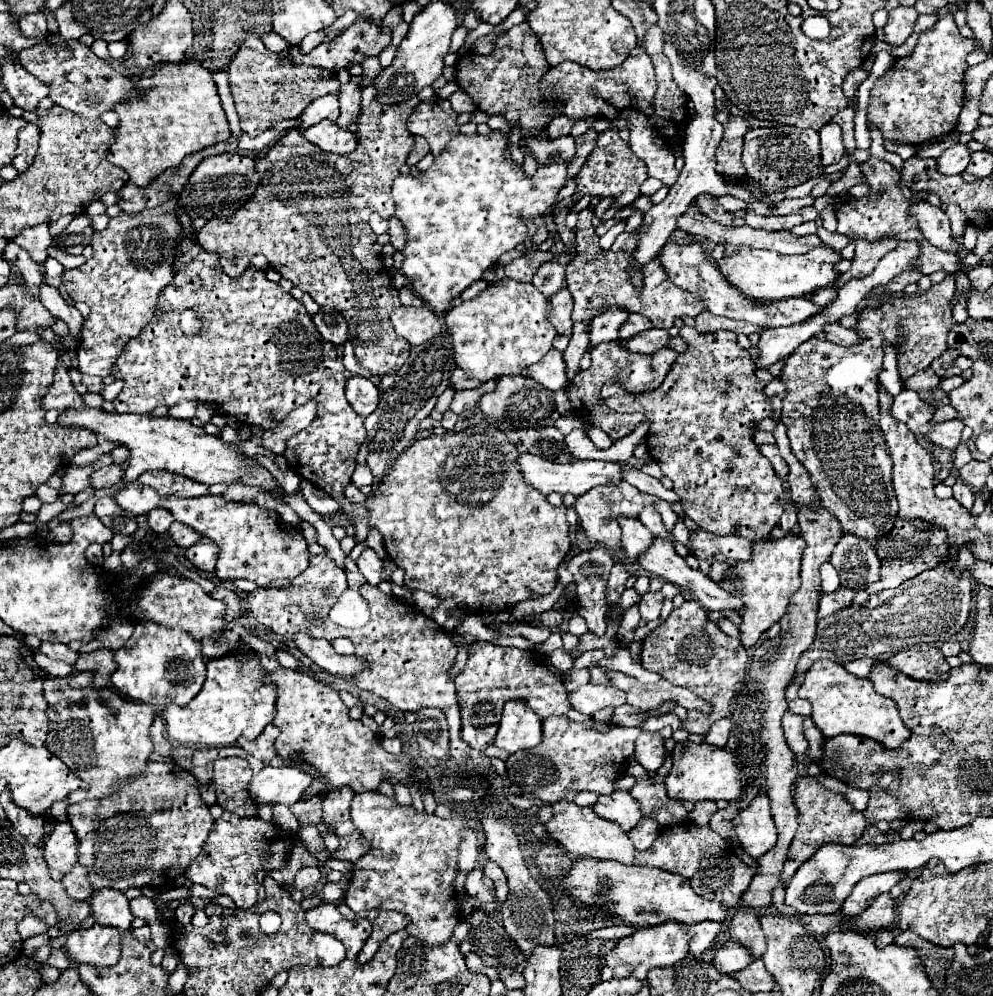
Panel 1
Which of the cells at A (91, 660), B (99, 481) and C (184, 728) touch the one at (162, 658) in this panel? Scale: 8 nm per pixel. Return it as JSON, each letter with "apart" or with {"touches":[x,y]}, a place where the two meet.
{"A":{"touches":[112,671]},"B":"apart","C":{"touches":[195,695]}}

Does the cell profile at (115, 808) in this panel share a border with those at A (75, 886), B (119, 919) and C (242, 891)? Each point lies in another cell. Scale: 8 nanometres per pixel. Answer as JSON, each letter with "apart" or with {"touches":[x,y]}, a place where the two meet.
{"A":{"touches":[86,875]},"B":{"touches":[109,888]},"C":{"touches":[201,849]}}

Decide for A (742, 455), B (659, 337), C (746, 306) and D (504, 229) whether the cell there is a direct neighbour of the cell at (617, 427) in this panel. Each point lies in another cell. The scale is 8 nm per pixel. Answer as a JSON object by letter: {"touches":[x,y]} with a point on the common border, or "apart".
{"A":{"touches":[632,392]},"B":{"touches":[639,351]},"C":"apart","D":"apart"}

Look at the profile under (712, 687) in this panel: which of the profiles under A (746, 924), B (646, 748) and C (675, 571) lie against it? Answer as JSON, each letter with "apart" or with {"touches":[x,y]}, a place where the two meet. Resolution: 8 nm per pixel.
{"A":{"touches":[749,906]},"B":"apart","C":{"touches":[703,607]}}

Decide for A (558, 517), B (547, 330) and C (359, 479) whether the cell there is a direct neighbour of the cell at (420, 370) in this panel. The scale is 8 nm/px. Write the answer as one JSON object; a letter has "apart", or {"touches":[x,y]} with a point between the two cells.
{"A":{"touches":[397,459]},"B":{"touches":[451,347]},"C":{"touches":[371,473]}}

